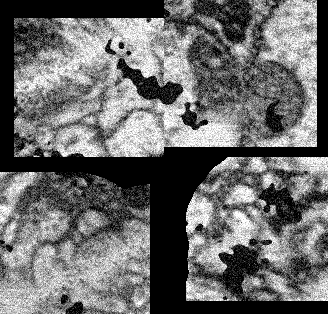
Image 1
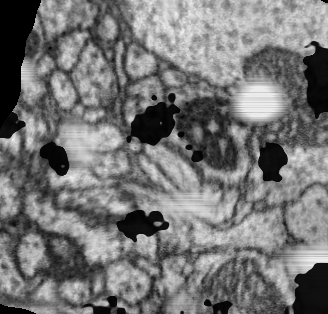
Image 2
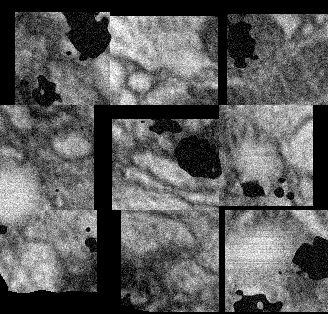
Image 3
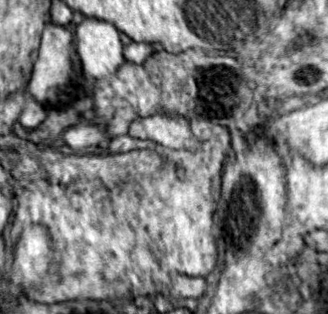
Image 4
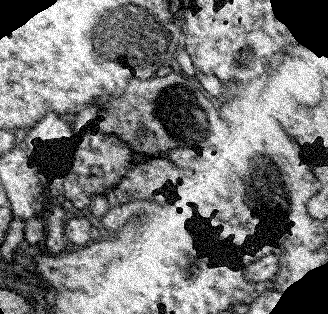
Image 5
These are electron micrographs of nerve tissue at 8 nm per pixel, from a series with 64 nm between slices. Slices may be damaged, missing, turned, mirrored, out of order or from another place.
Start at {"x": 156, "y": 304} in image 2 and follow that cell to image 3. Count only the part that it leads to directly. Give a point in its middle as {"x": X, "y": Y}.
{"x": 207, "y": 296}

